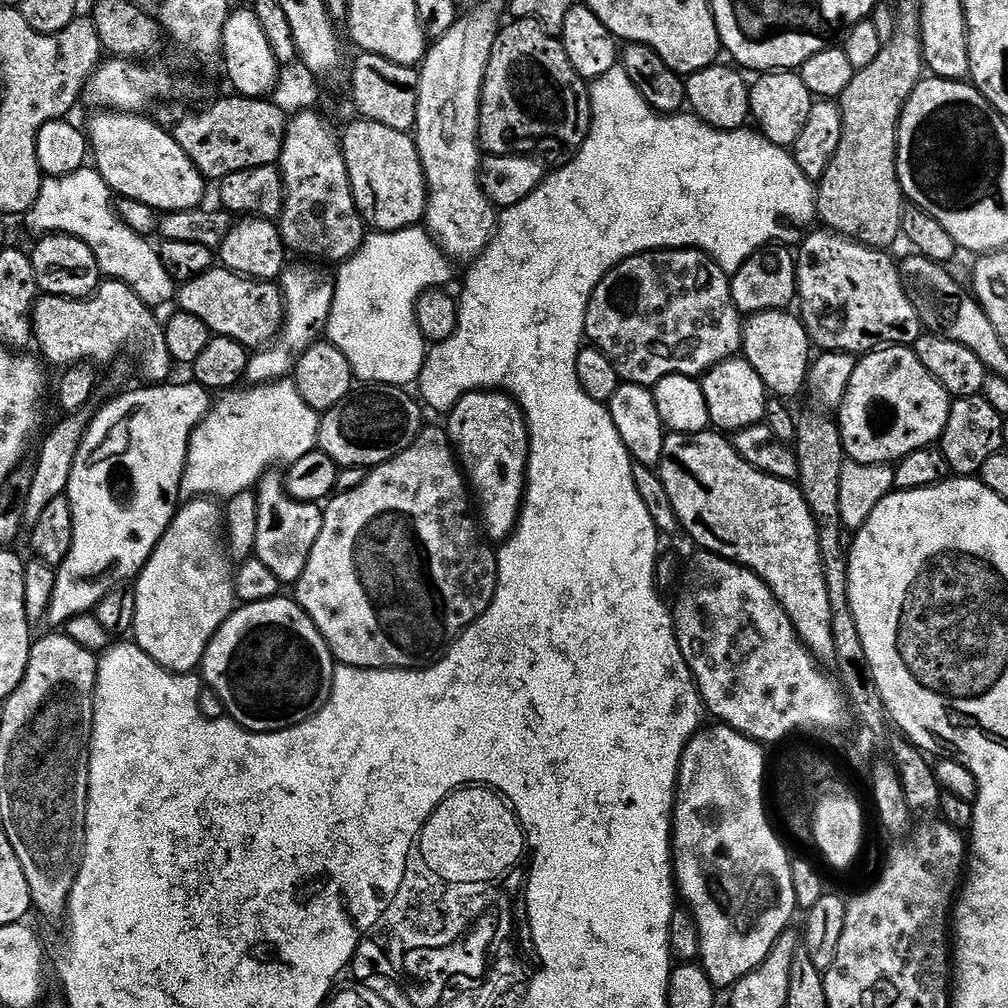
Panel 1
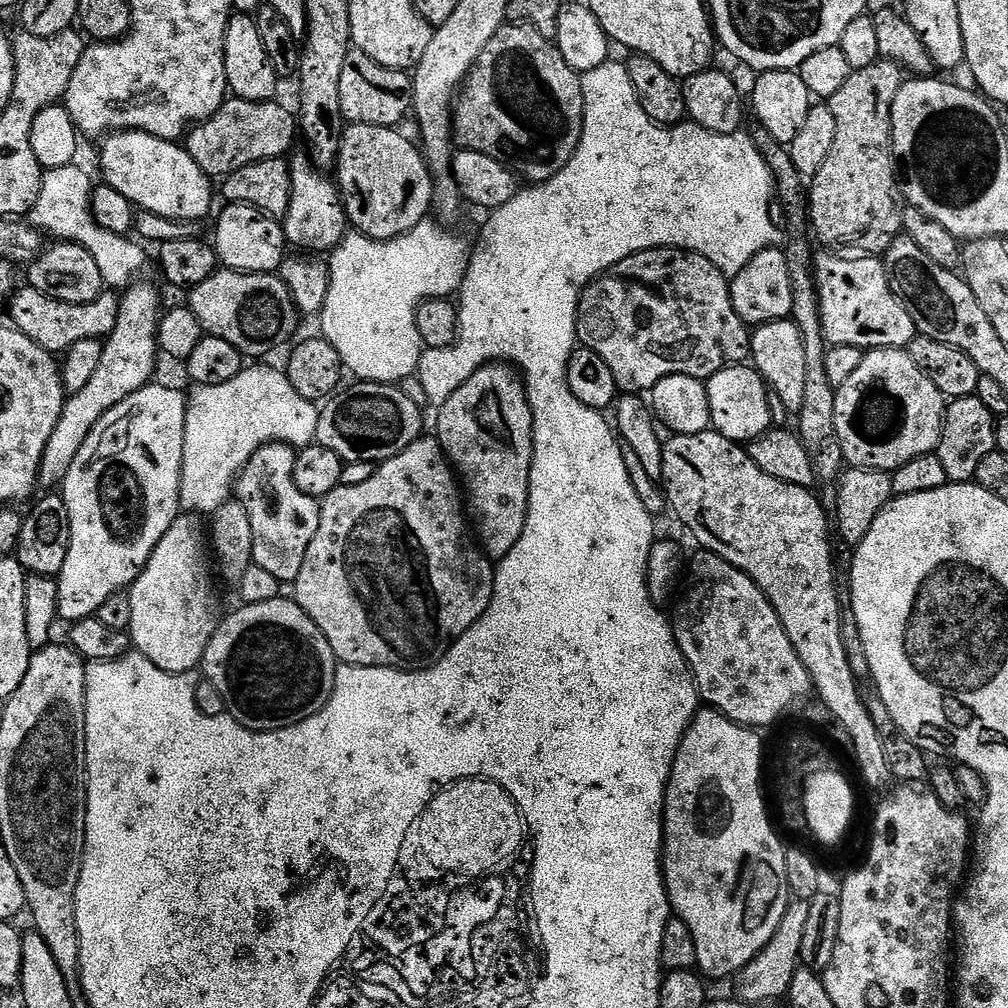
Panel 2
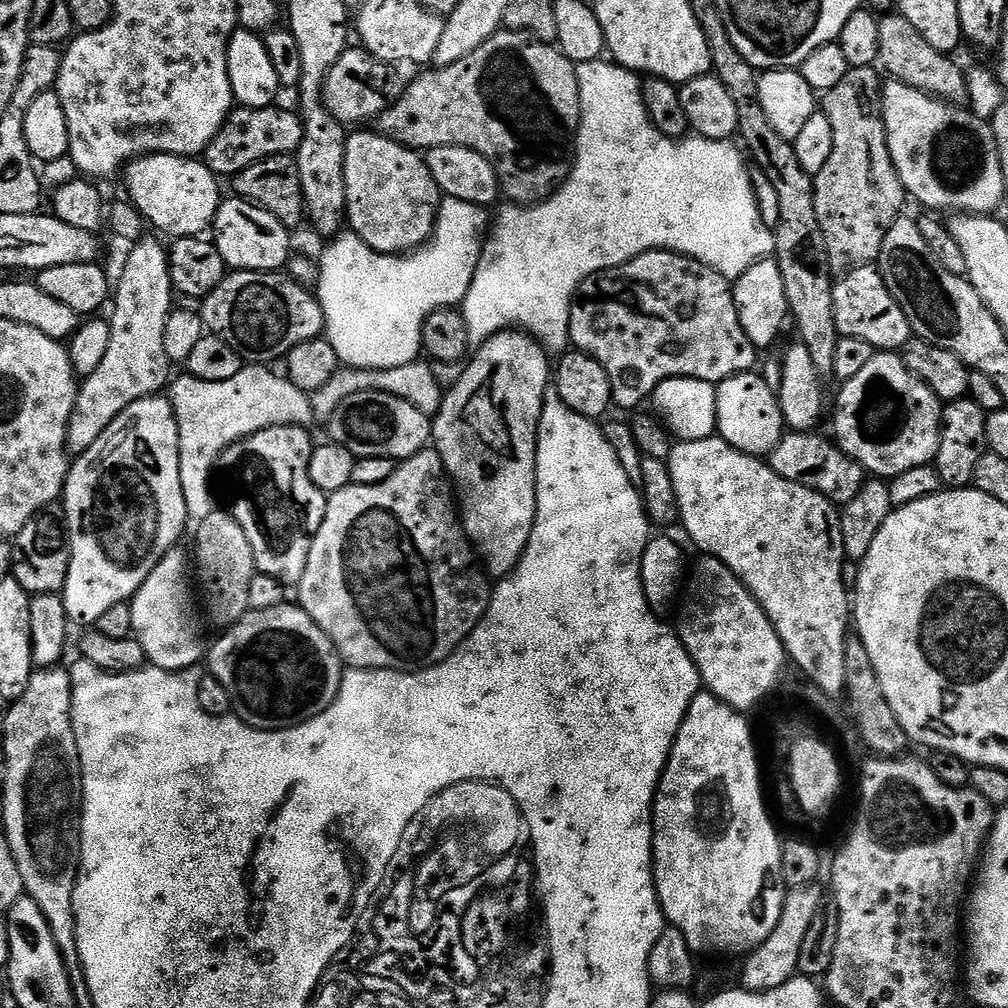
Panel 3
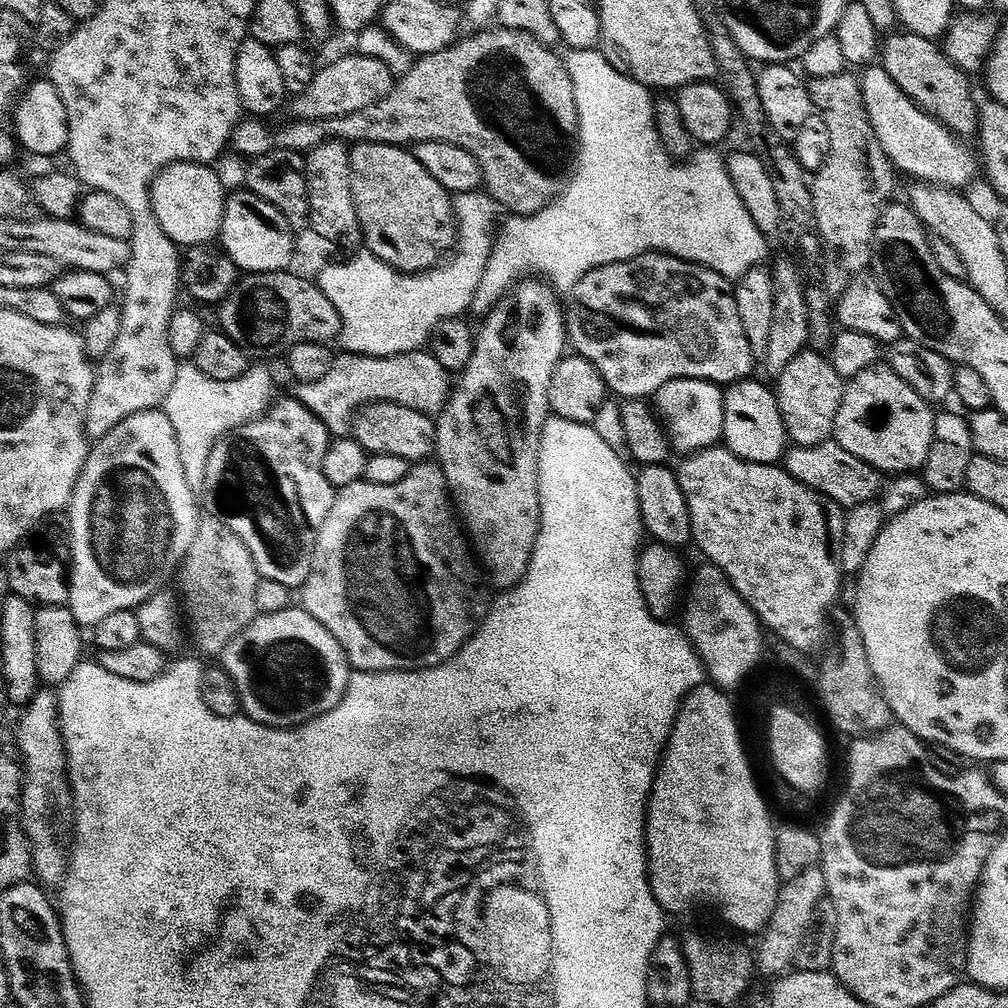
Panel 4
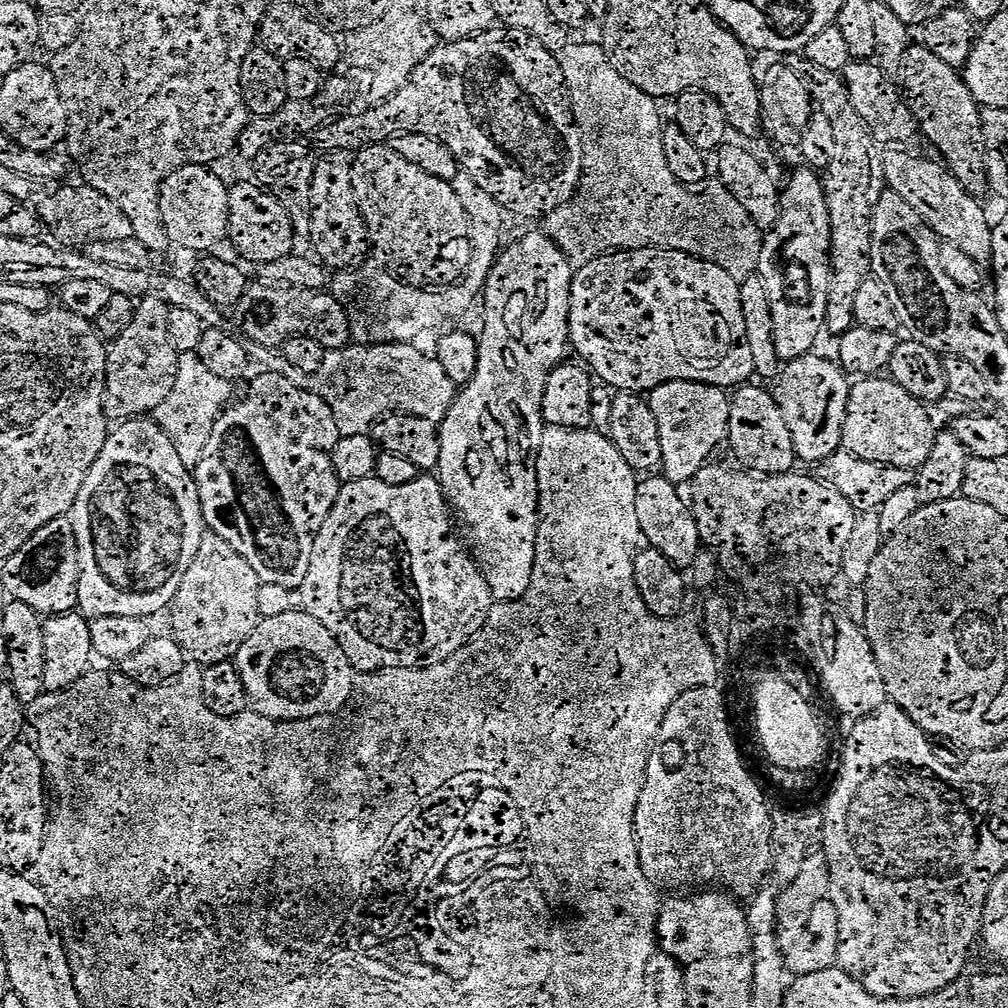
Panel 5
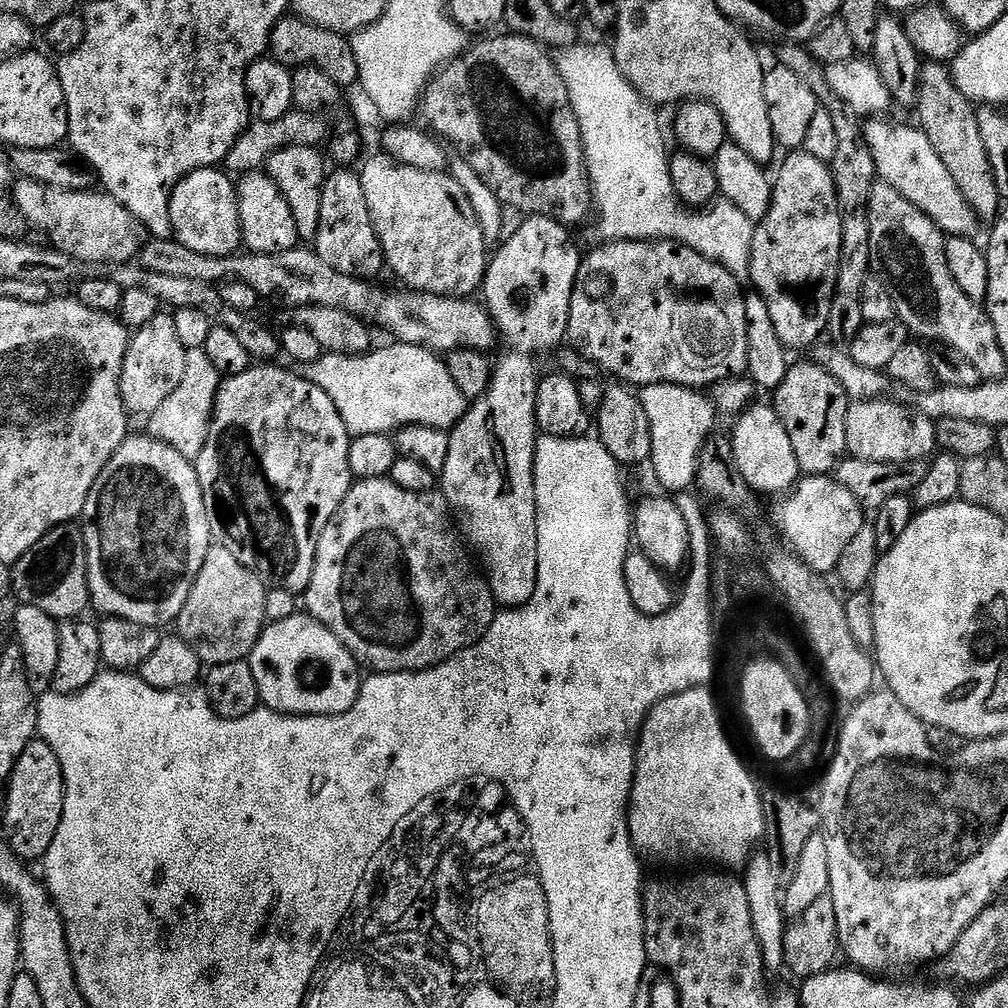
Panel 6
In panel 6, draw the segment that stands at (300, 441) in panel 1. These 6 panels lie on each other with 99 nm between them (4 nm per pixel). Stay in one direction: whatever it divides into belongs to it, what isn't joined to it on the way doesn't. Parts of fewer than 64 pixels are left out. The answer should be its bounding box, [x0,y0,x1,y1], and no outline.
[147,348,221,462]

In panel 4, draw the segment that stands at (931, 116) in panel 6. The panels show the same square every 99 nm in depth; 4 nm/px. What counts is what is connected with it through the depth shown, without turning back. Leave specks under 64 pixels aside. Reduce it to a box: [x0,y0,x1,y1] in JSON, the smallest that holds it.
[882,34,980,137]

